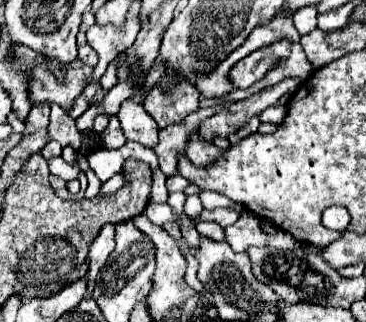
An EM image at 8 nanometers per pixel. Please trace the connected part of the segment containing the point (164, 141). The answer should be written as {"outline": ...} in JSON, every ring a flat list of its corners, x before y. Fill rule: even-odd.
{"outline":[[222,103,222,105,216,105,216,107,210,107,210,109,198,109,194,113,190,113,182,123,178,125,170,125,166,129,160,129,160,139,154,147,154,153,158,155,158,161,160,161,160,169,164,171,164,175,174,175,176,171,176,155,178,151,182,153,186,149,186,141,188,141,188,135,194,133,200,125,200,121,204,121,206,117,214,115,216,111,228,107,230,103]]}

